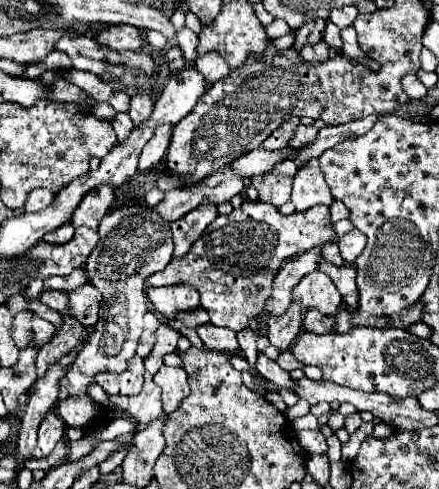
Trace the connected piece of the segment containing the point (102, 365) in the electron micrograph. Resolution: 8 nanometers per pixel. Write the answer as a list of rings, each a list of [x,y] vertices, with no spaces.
[[[137,205],[109,211],[99,225],[99,233],[101,239],[87,259],[87,275],[89,281],[103,291],[103,311],[99,313],[94,332],[75,357],[75,363],[67,367],[63,383],[59,383],[59,399],[87,395],[87,387],[95,383],[97,373],[119,373],[127,367],[129,359],[135,357],[139,335],[143,331],[143,315],[147,313],[145,277],[161,271],[173,255],[169,223],[153,211]]]

